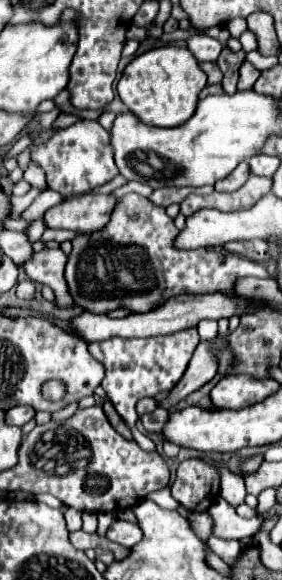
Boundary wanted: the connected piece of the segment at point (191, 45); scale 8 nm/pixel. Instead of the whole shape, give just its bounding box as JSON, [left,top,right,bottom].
[188,35,222,63]

